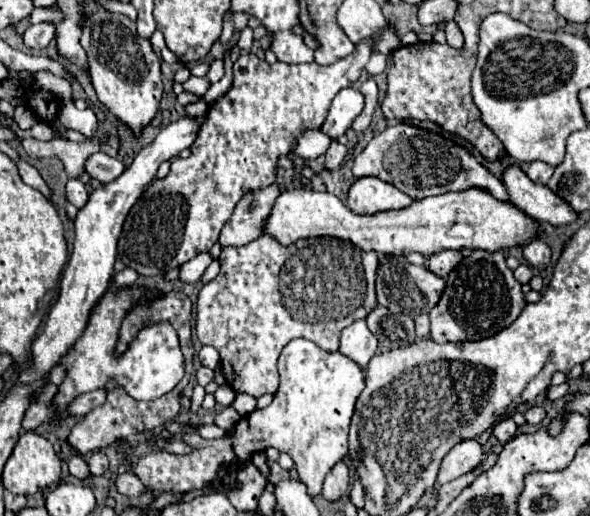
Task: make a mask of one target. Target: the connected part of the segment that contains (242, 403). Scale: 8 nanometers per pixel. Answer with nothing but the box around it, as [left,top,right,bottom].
[232,394,256,416]

